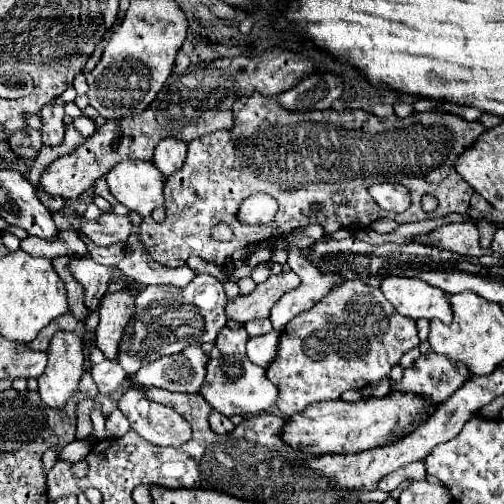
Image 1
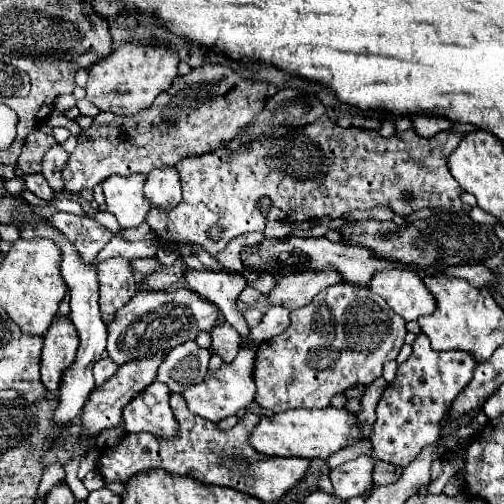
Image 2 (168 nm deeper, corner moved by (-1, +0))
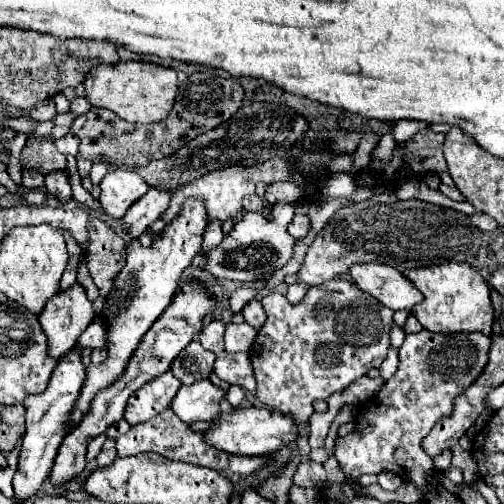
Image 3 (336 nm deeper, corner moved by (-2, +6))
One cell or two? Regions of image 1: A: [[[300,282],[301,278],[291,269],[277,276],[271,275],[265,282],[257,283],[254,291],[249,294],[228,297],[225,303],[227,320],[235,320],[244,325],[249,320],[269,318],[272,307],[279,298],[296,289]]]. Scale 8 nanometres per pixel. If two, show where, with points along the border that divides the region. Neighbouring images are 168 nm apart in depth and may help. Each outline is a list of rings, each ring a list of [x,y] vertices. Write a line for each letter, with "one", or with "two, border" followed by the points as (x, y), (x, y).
A: one

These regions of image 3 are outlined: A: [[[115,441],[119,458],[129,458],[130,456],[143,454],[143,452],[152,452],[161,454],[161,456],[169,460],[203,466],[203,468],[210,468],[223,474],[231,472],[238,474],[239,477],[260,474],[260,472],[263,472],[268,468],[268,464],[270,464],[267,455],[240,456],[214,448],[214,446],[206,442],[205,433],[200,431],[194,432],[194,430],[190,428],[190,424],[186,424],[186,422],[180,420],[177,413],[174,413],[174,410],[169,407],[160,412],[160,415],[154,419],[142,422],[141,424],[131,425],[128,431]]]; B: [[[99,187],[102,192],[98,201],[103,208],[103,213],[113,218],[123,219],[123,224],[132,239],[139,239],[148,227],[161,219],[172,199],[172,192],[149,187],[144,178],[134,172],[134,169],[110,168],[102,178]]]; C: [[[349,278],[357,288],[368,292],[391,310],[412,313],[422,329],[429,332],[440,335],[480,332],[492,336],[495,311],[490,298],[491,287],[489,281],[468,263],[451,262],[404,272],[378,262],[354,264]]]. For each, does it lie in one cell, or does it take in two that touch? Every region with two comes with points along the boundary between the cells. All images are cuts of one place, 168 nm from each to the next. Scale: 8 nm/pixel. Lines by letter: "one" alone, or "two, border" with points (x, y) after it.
A: one
B: two, border (149, 187), (122, 216), (123, 218)
C: two, border (402, 273), (423, 296), (423, 300), (411, 312)

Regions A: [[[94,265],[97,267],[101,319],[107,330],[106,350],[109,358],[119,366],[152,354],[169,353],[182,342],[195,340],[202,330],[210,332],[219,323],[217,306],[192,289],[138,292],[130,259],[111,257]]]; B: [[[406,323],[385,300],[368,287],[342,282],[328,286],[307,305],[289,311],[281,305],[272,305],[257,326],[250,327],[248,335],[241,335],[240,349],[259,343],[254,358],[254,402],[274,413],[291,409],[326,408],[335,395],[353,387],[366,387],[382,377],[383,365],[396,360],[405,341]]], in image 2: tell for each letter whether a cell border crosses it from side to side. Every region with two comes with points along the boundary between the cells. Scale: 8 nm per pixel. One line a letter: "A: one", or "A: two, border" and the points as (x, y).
A: two, border (138, 292), (120, 308), (106, 323)
B: two, border (290, 311), (288, 316), (289, 323), (285, 329), (259, 343)

